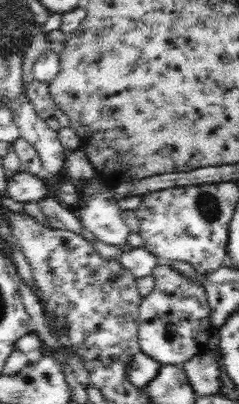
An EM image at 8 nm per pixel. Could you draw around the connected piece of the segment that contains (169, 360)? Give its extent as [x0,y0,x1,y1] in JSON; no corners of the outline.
[138,264,212,366]

